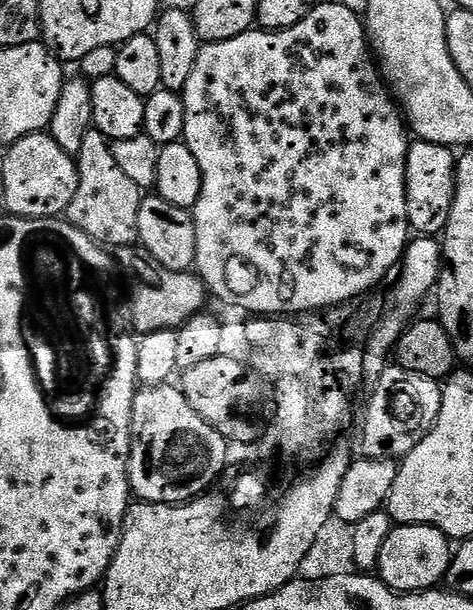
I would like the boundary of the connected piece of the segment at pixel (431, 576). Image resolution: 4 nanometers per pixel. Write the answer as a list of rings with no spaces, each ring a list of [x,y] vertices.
[[[397,524],[383,543],[383,552],[379,552],[376,573],[396,593],[415,594],[440,587],[446,581],[453,556],[451,539],[439,528]]]

